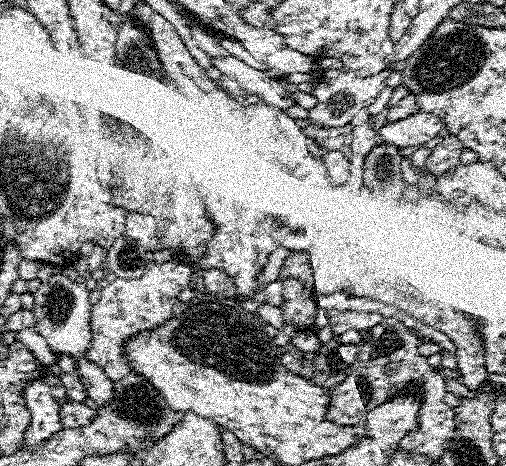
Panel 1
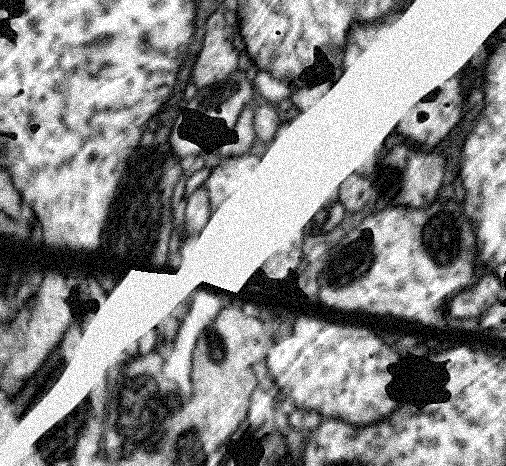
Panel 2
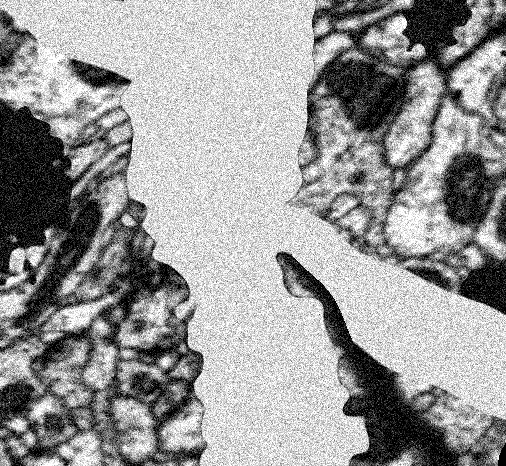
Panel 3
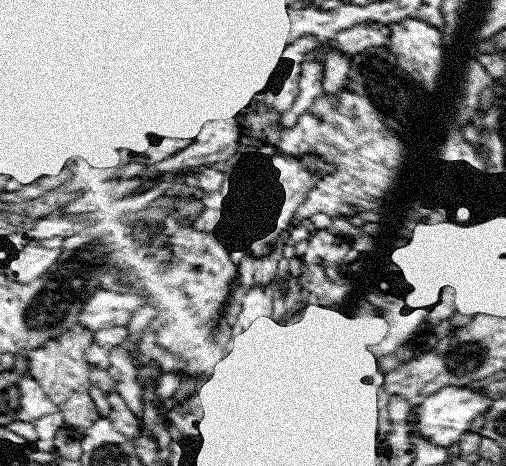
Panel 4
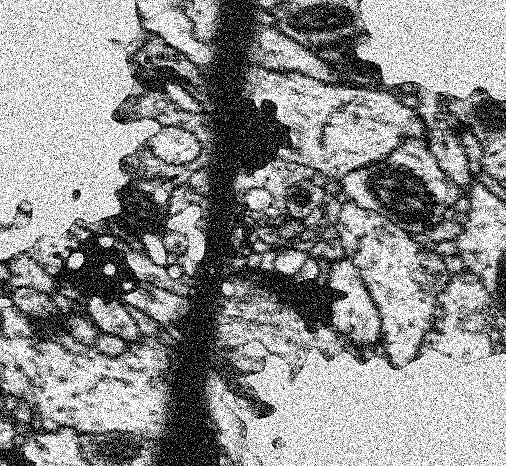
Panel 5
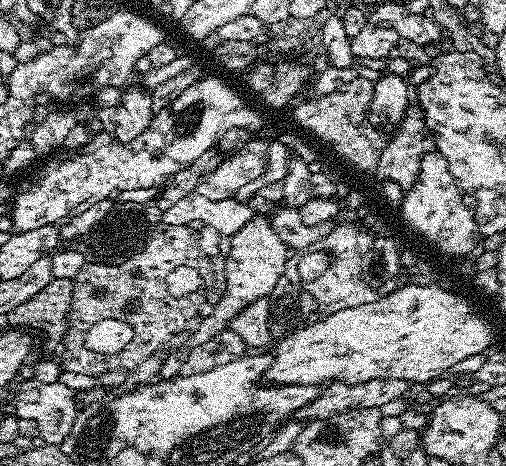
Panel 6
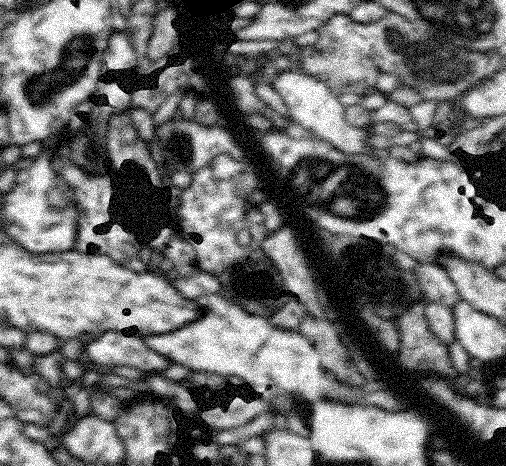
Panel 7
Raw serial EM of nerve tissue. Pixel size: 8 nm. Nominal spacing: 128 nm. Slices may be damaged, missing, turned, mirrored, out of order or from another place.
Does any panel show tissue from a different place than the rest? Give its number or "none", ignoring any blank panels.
2

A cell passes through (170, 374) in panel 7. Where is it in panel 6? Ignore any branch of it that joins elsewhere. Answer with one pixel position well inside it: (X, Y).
(285, 437)

